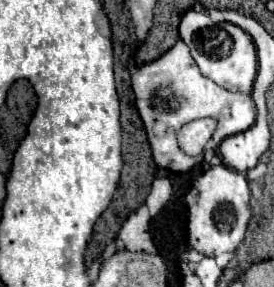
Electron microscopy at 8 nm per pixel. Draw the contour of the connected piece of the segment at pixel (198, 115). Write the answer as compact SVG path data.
M178 41L172 49L168 49L160 59L136 69L132 73L132 89L136 95L136 107L144 121L148 141L152 145L154 161L156 165L176 171L176 173L188 173L194 165L202 161L202 155L188 157L180 151L176 135L182 125L194 121L212 117L216 121L216 131L212 139L208 141L206 149L216 149L222 139L236 135L238 131L246 131L255 122L256 109L250 95L233 93L218 87L216 83L208 81L196 67L196 61L190 55L188 45L184 41Z

